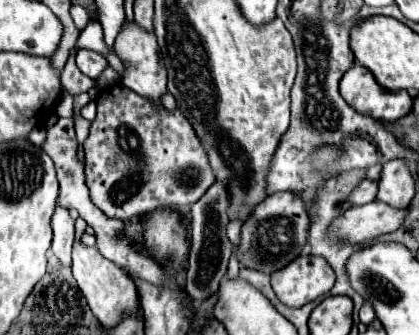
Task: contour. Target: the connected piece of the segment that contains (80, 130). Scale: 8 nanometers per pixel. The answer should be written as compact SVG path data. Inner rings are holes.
M73 116L76 138L78 141L78 158L82 163L85 162L83 143L89 135L91 122L82 116Z

